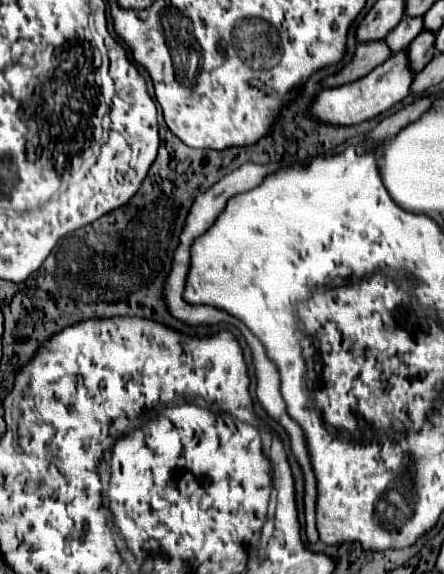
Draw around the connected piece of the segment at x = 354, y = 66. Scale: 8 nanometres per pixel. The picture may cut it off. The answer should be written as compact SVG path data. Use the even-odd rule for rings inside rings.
M385 41L361 43L361 45L357 45L357 51L351 57L351 61L341 71L337 71L333 77L327 77L325 81L321 81L321 85L325 89L331 89L331 87L339 87L339 85L357 81L357 79L365 77L367 73L371 73L377 65L385 63L387 59L389 59L389 49L387 49Z

